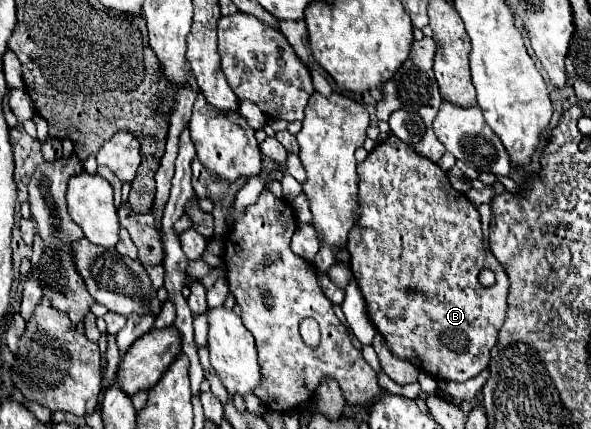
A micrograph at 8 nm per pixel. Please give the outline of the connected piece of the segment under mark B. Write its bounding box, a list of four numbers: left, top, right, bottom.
[348,137,508,381]

